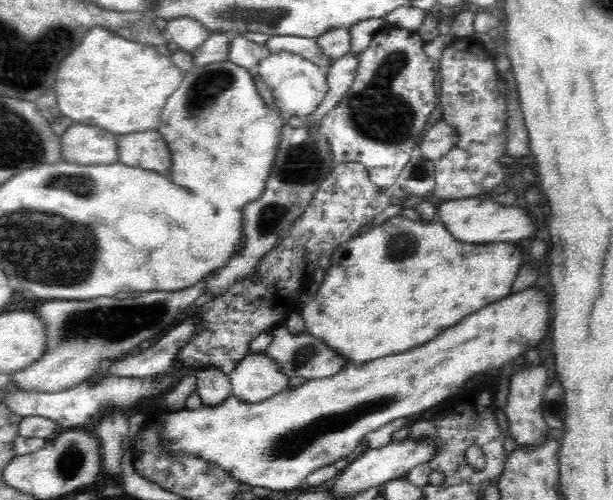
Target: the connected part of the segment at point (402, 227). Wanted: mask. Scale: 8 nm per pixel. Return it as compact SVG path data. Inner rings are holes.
M399 214L390 217L380 225L370 226L364 234L349 238L344 244L337 246L335 252L332 253L330 266L325 270L324 278L316 294L311 296L306 292L307 289L298 292L298 294L295 294L295 306L300 306L300 313L304 317L306 324L305 333L324 340L326 346L332 346L332 350L338 350L340 356L348 359L348 363L366 363L368 360L374 360L374 358L382 358L382 356L388 356L388 354L398 354L398 352L406 352L410 348L416 348L420 344L432 340L434 336L438 336L444 328L450 328L450 326L458 324L468 314L474 314L476 310L480 310L480 308L484 308L484 306L488 306L488 304L492 304L496 300L507 297L508 294L511 294L510 286L512 286L514 279L517 277L524 256L526 256L526 252L522 252L520 248L524 247L519 242L514 241L486 243L476 241L472 243L462 242L454 238L445 227L445 224L440 221L414 221Z

